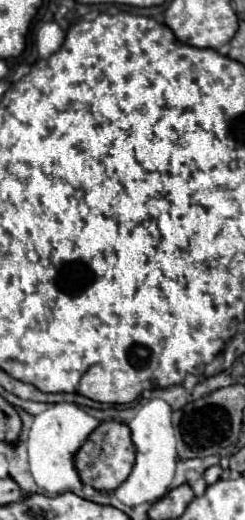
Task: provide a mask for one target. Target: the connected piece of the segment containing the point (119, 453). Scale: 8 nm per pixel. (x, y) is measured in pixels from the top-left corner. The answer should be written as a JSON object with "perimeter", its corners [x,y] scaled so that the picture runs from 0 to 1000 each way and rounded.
{"perimeter":[[[490,810],[408,813],[367,833],[351,852],[310,867],[302,894],[310,894],[310,906],[343,933],[367,933],[400,944],[441,944],[441,948],[482,940],[522,921],[522,913],[547,898],[547,856],[531,848],[522,817],[506,817]]]}

